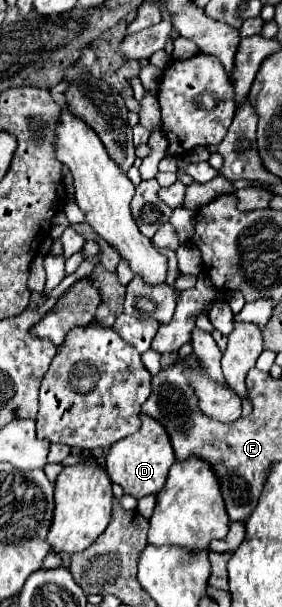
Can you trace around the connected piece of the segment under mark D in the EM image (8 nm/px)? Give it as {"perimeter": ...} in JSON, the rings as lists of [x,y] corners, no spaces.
{"perimeter":[[[141,414],[141,428],[133,436],[127,436],[115,442],[105,454],[105,470],[111,482],[123,486],[125,494],[131,494],[135,498],[157,494],[165,486],[169,468],[173,466],[173,462],[175,462],[175,456],[165,428],[147,414]]]}

